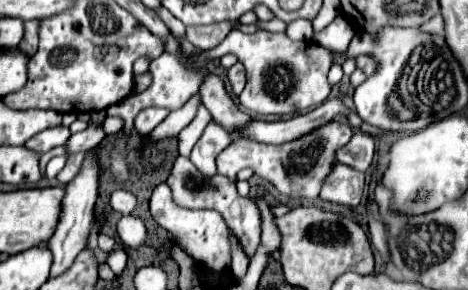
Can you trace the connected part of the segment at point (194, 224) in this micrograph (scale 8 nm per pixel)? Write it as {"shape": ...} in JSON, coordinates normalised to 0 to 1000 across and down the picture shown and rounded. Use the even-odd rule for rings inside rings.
{"shape":[[[342,631],[327,655],[318,693],[318,724],[329,748],[329,762],[350,783],[355,797],[372,803],[376,838],[419,900],[444,914],[457,934],[474,934],[491,921],[491,886],[487,886],[487,776],[470,748],[470,734],[444,721],[393,721],[372,700],[368,659],[355,631]]]}

